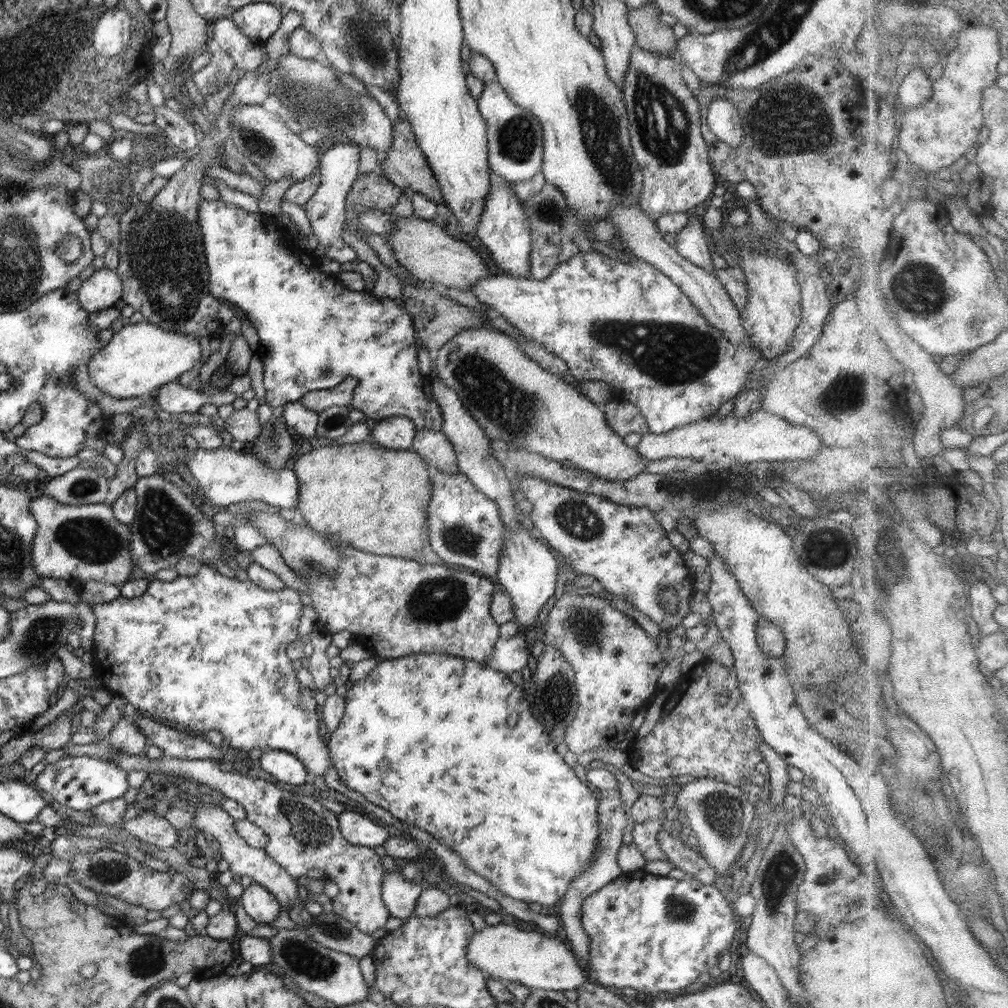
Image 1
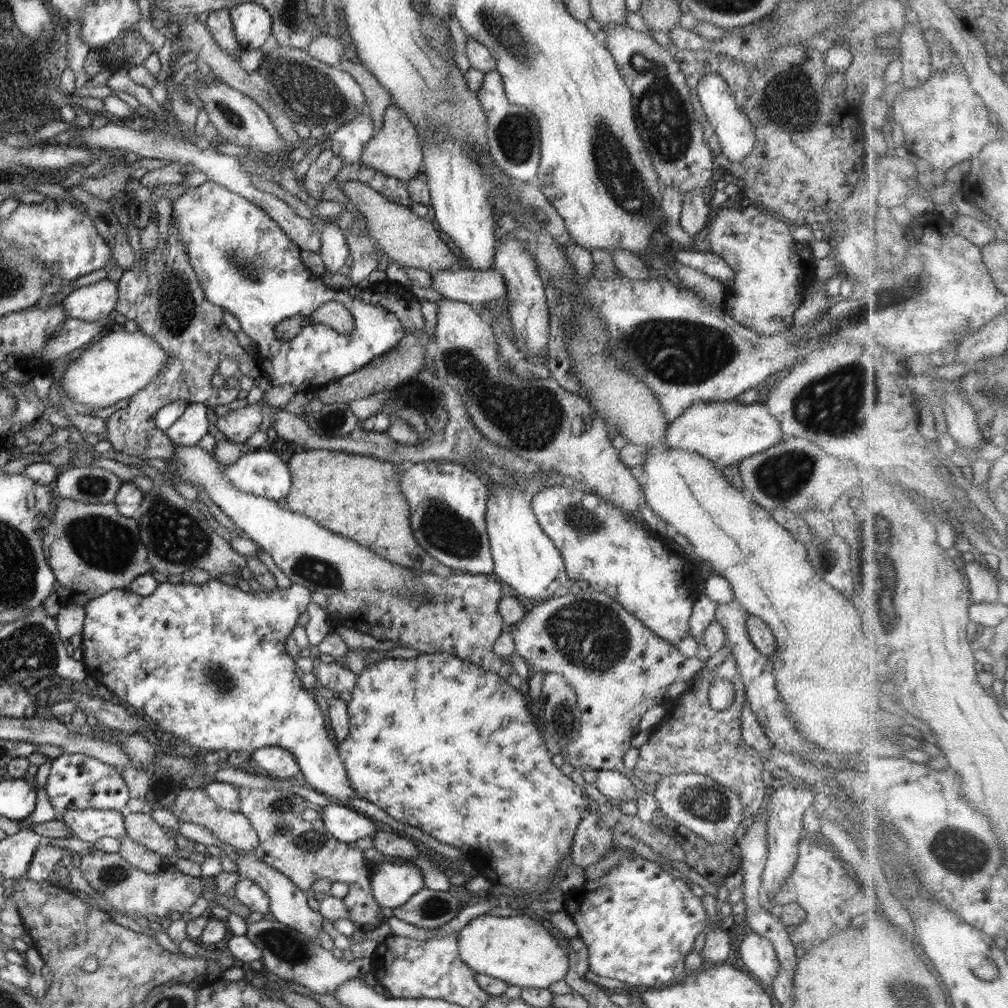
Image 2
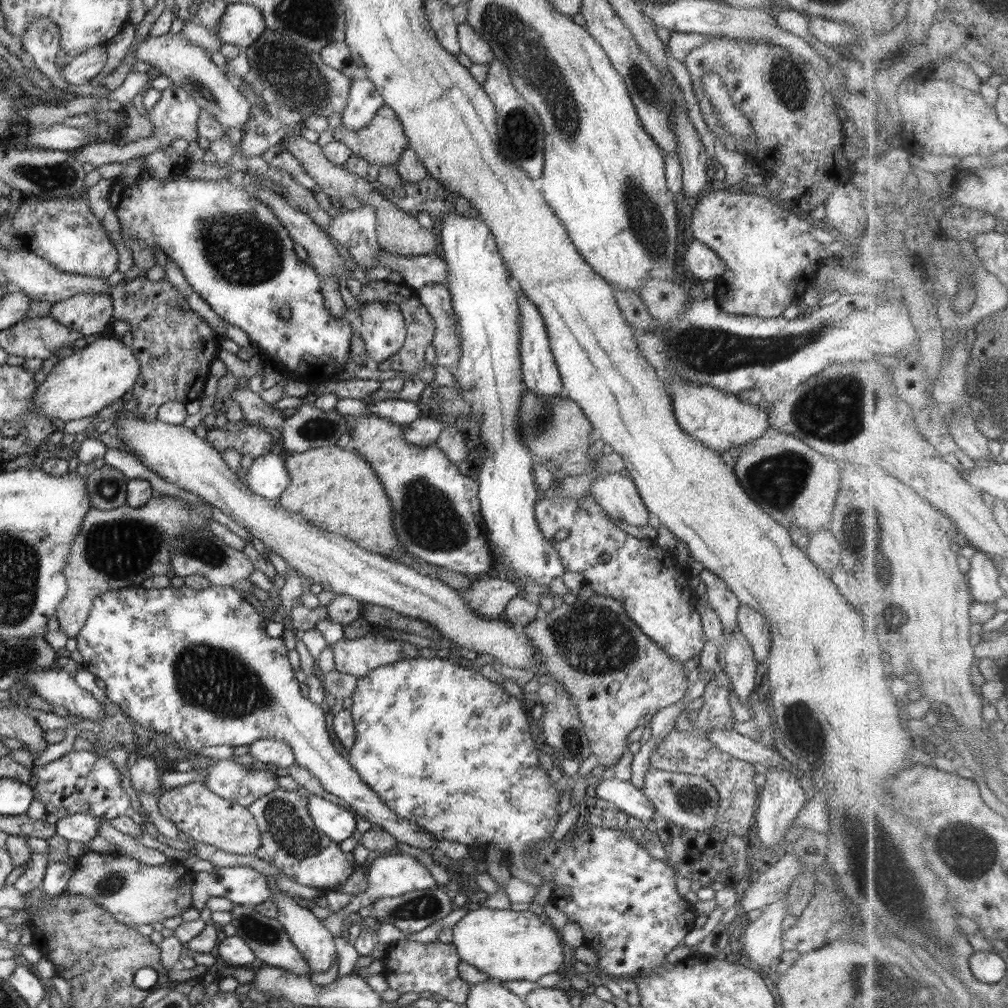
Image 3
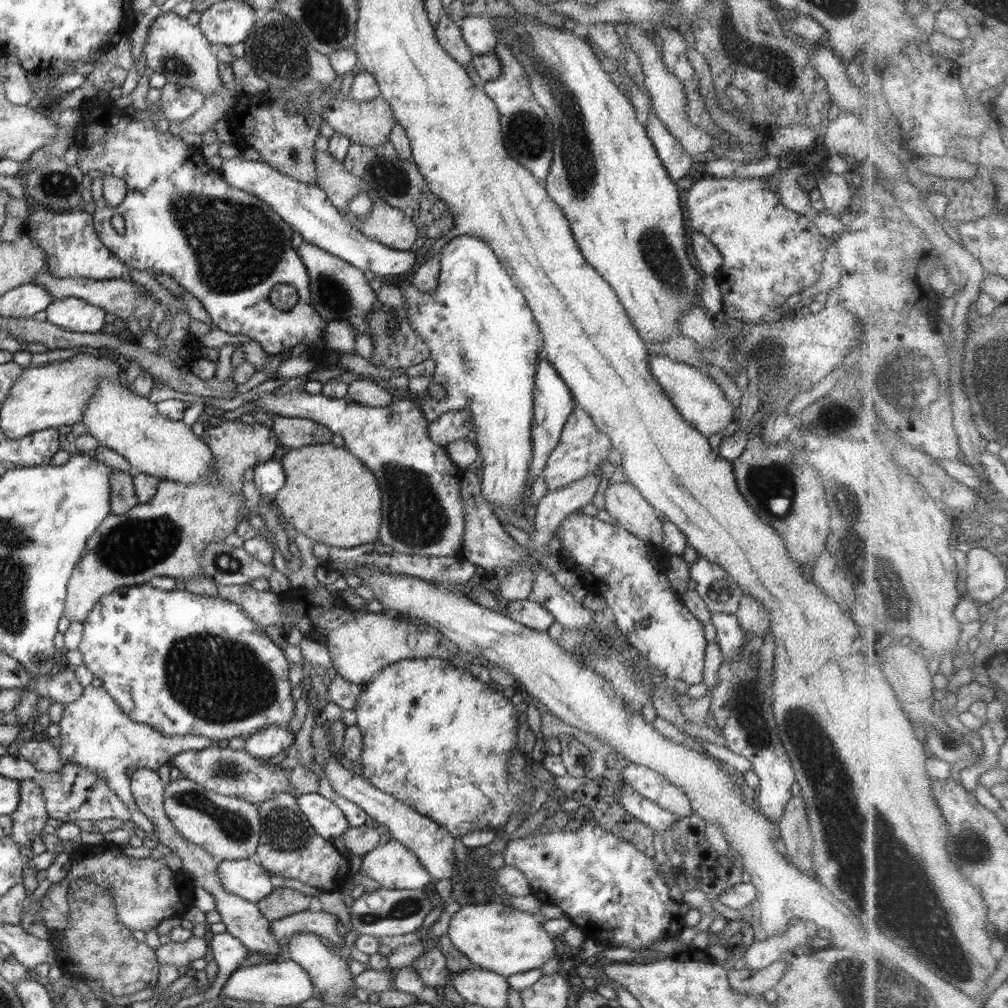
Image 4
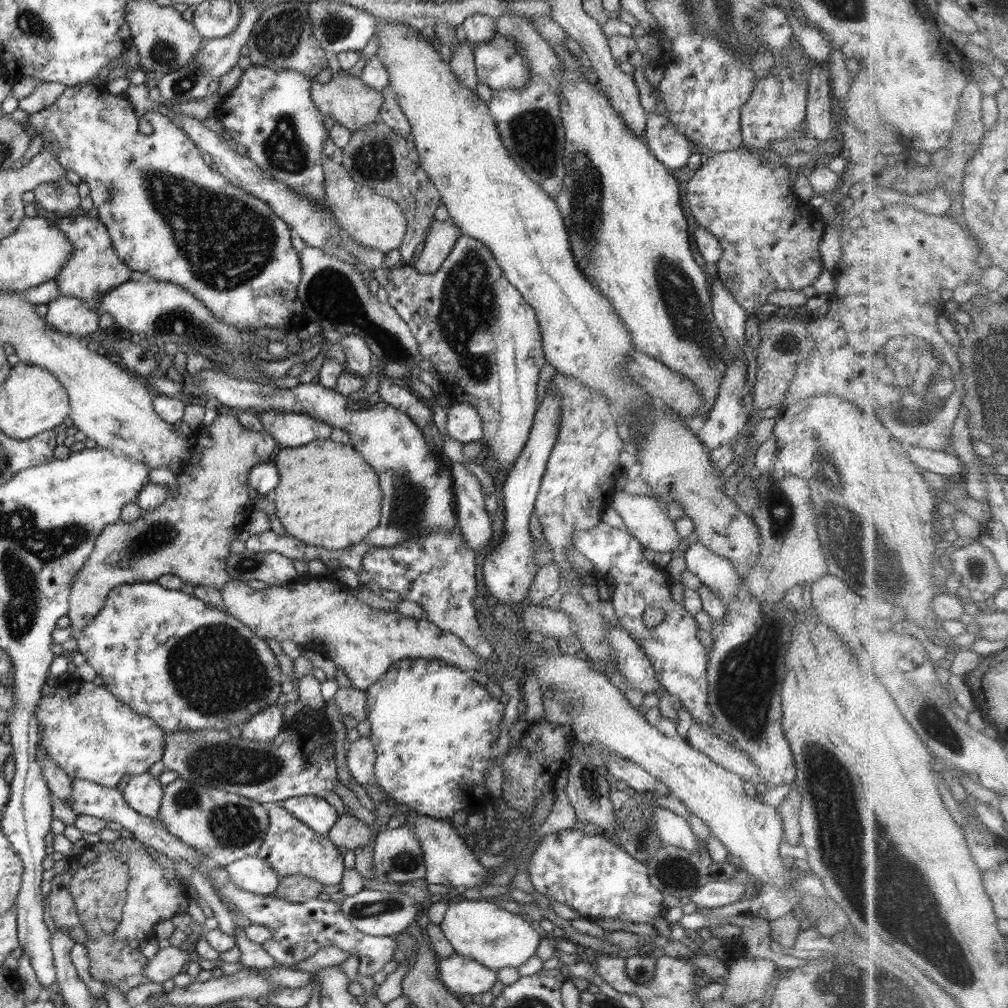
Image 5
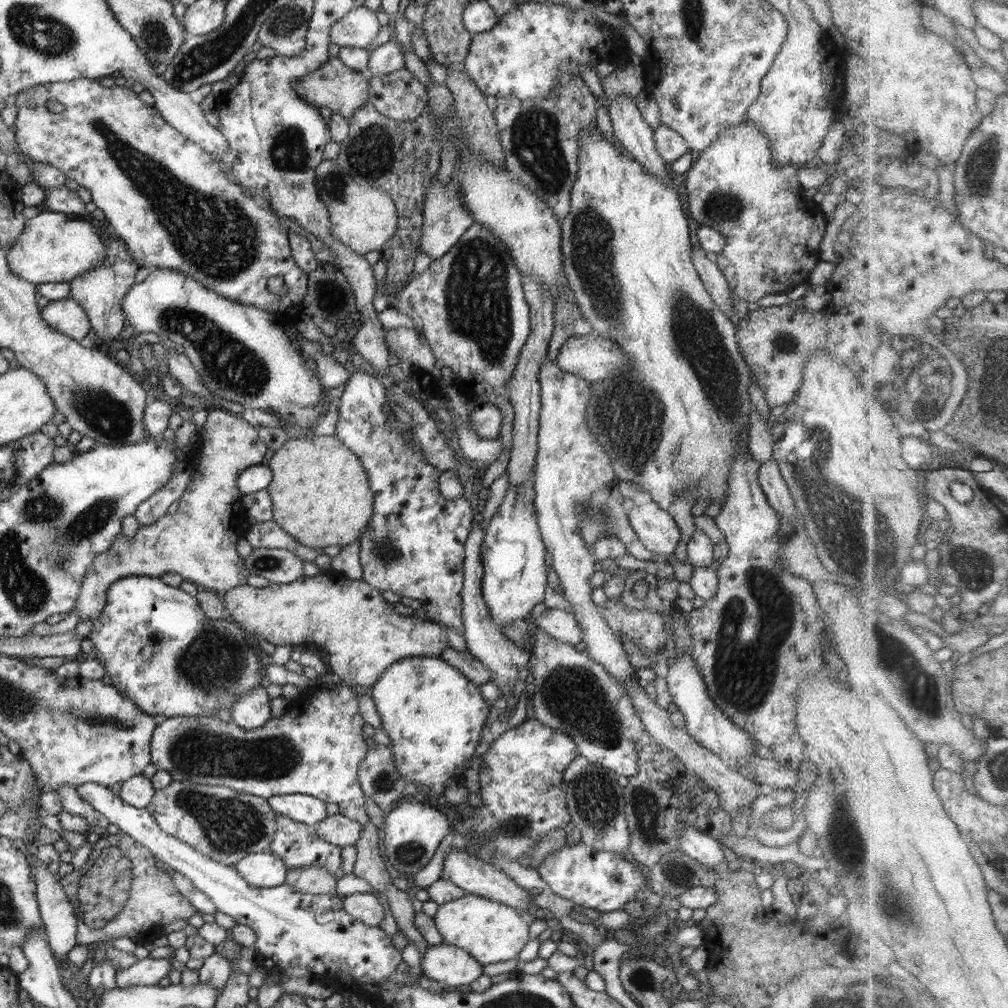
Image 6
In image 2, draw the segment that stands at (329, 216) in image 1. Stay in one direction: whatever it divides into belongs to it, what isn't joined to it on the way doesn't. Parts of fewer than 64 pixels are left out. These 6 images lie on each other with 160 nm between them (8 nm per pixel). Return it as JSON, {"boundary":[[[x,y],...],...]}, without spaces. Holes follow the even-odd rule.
{"boundary":[[[364,112],[358,118],[350,120],[346,126],[327,135],[325,143],[334,151],[334,154],[344,158],[344,166],[360,161],[362,151],[372,135],[374,135],[374,122],[369,112]],[[337,225],[323,226],[321,232],[320,256],[325,264],[326,274],[333,275],[346,264],[350,254],[345,234]]]}

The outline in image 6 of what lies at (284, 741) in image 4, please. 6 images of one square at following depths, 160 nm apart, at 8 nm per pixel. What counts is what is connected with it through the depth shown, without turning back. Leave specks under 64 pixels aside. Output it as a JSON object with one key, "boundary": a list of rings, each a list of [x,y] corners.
{"boundary":[[[256,686],[232,701],[229,708],[230,720],[246,730],[260,728],[272,717],[270,700],[270,696],[266,693],[266,686]]]}

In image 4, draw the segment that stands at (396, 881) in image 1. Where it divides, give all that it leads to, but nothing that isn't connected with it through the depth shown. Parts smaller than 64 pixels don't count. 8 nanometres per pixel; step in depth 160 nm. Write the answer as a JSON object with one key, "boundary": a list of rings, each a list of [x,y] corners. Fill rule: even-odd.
{"boundary":[[[392,838],[361,856],[355,863],[355,871],[379,882],[381,888],[390,890],[423,889],[432,880],[416,855]],[[302,911],[294,913],[278,920],[271,920],[270,930],[274,938],[284,942],[299,932],[308,932],[318,936],[326,936],[330,940],[343,947],[348,941],[337,933],[337,924],[340,919],[334,914],[321,911]]]}

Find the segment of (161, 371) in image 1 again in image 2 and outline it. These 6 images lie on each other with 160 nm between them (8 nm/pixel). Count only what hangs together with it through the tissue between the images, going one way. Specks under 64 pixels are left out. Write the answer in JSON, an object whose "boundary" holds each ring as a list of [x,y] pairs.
{"boundary":[[[114,328],[67,364],[61,386],[78,404],[112,409],[116,402],[134,396],[154,379],[161,368],[167,365],[168,357],[168,353],[150,335],[144,334],[144,330],[130,333],[123,328]]]}

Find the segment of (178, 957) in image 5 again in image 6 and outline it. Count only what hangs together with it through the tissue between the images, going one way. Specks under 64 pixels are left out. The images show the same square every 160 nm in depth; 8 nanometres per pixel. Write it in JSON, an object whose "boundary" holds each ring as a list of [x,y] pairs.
{"boundary":[[[144,958],[124,970],[117,971],[116,984],[120,988],[129,986],[156,986],[161,978],[178,967],[172,958]]]}

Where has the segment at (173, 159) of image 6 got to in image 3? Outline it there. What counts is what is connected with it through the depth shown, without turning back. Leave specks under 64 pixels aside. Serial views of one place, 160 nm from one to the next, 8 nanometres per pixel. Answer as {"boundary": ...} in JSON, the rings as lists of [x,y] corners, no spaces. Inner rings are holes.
{"boundary":[[[146,156],[134,157],[129,161],[123,163],[122,174],[112,181],[110,191],[108,194],[108,202],[111,208],[114,209],[116,216],[119,218],[121,224],[121,232],[124,239],[124,244],[129,247],[133,238],[139,238],[142,244],[146,246],[157,246],[161,248],[162,252],[171,258],[180,267],[182,274],[184,274],[188,284],[192,286],[194,292],[197,292],[209,305],[223,322],[228,322],[235,327],[244,331],[250,342],[257,344],[259,352],[262,357],[268,358],[270,362],[280,364],[280,368],[287,374],[297,374],[298,380],[305,381],[306,383],[326,382],[331,380],[334,376],[338,376],[339,372],[344,369],[344,366],[349,362],[349,352],[351,347],[351,338],[357,335],[361,342],[364,342],[366,347],[366,354],[368,355],[367,366],[375,369],[378,361],[386,360],[391,354],[396,354],[402,347],[403,342],[407,336],[407,328],[404,315],[397,304],[389,302],[371,302],[365,304],[360,309],[349,310],[347,316],[336,317],[331,316],[328,308],[325,307],[325,300],[321,293],[321,276],[314,270],[306,260],[300,259],[294,253],[294,241],[289,235],[289,230],[282,224],[282,221],[275,215],[275,212],[270,208],[268,203],[258,200],[256,196],[250,194],[243,188],[234,186],[227,178],[220,178],[215,180],[192,180],[188,175],[173,176],[170,180],[160,180],[152,176],[152,170],[146,165]],[[283,306],[289,306],[291,316],[288,319],[280,316],[280,310]]]}

